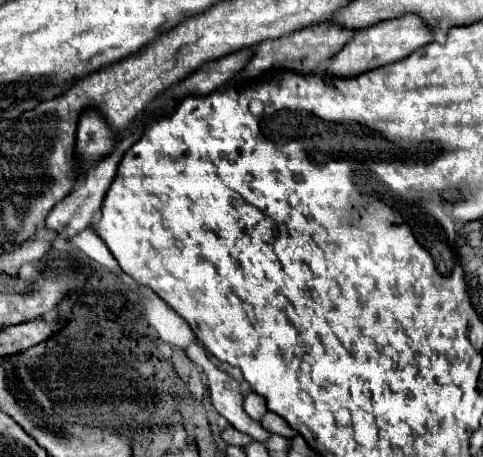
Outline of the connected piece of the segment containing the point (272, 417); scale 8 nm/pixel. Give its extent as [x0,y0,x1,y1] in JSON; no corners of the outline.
[261,411,297,439]

